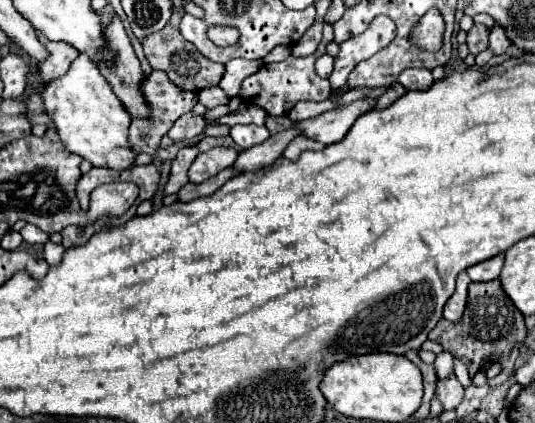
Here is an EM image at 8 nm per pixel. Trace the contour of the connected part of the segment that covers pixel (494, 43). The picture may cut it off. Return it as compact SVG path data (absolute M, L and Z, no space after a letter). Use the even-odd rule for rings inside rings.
M493 26L491 34L489 34L489 50L493 52L493 56L503 54L509 48L509 38L505 36L505 30L501 26Z

